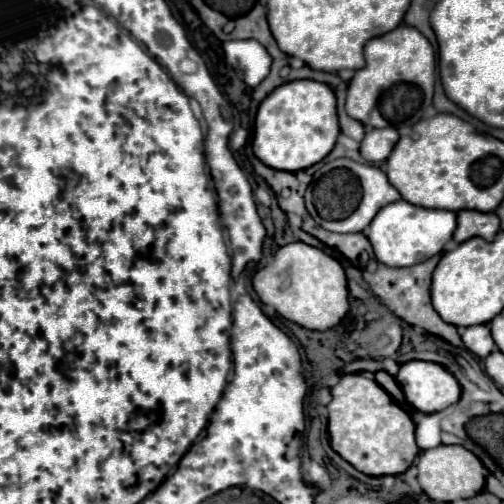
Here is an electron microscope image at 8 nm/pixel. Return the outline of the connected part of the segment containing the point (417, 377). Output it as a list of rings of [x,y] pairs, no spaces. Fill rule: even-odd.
[[[411,360],[401,364],[397,382],[407,402],[423,414],[445,410],[461,398],[461,386],[455,376],[435,362]]]

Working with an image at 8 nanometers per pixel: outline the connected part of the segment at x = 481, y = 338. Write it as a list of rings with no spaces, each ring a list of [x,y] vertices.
[[[487,324],[463,328],[461,330],[461,340],[463,340],[463,346],[469,352],[477,354],[479,358],[489,356],[493,352],[493,348],[495,348],[495,342],[491,338],[491,332],[489,332],[489,326]]]

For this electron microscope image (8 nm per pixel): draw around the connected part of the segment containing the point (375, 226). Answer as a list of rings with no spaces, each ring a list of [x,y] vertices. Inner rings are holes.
[[[397,200],[377,212],[367,228],[367,238],[373,246],[375,258],[385,266],[413,266],[425,262],[427,258],[439,254],[443,246],[451,240],[457,226],[455,212],[449,210],[429,210],[413,206],[405,200]]]

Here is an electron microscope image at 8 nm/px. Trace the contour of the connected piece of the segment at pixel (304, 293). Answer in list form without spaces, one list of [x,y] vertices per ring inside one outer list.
[[[303,242],[281,246],[275,252],[273,262],[253,276],[253,290],[263,304],[273,306],[283,318],[307,330],[327,330],[335,326],[349,310],[347,280],[341,264],[323,250]]]

